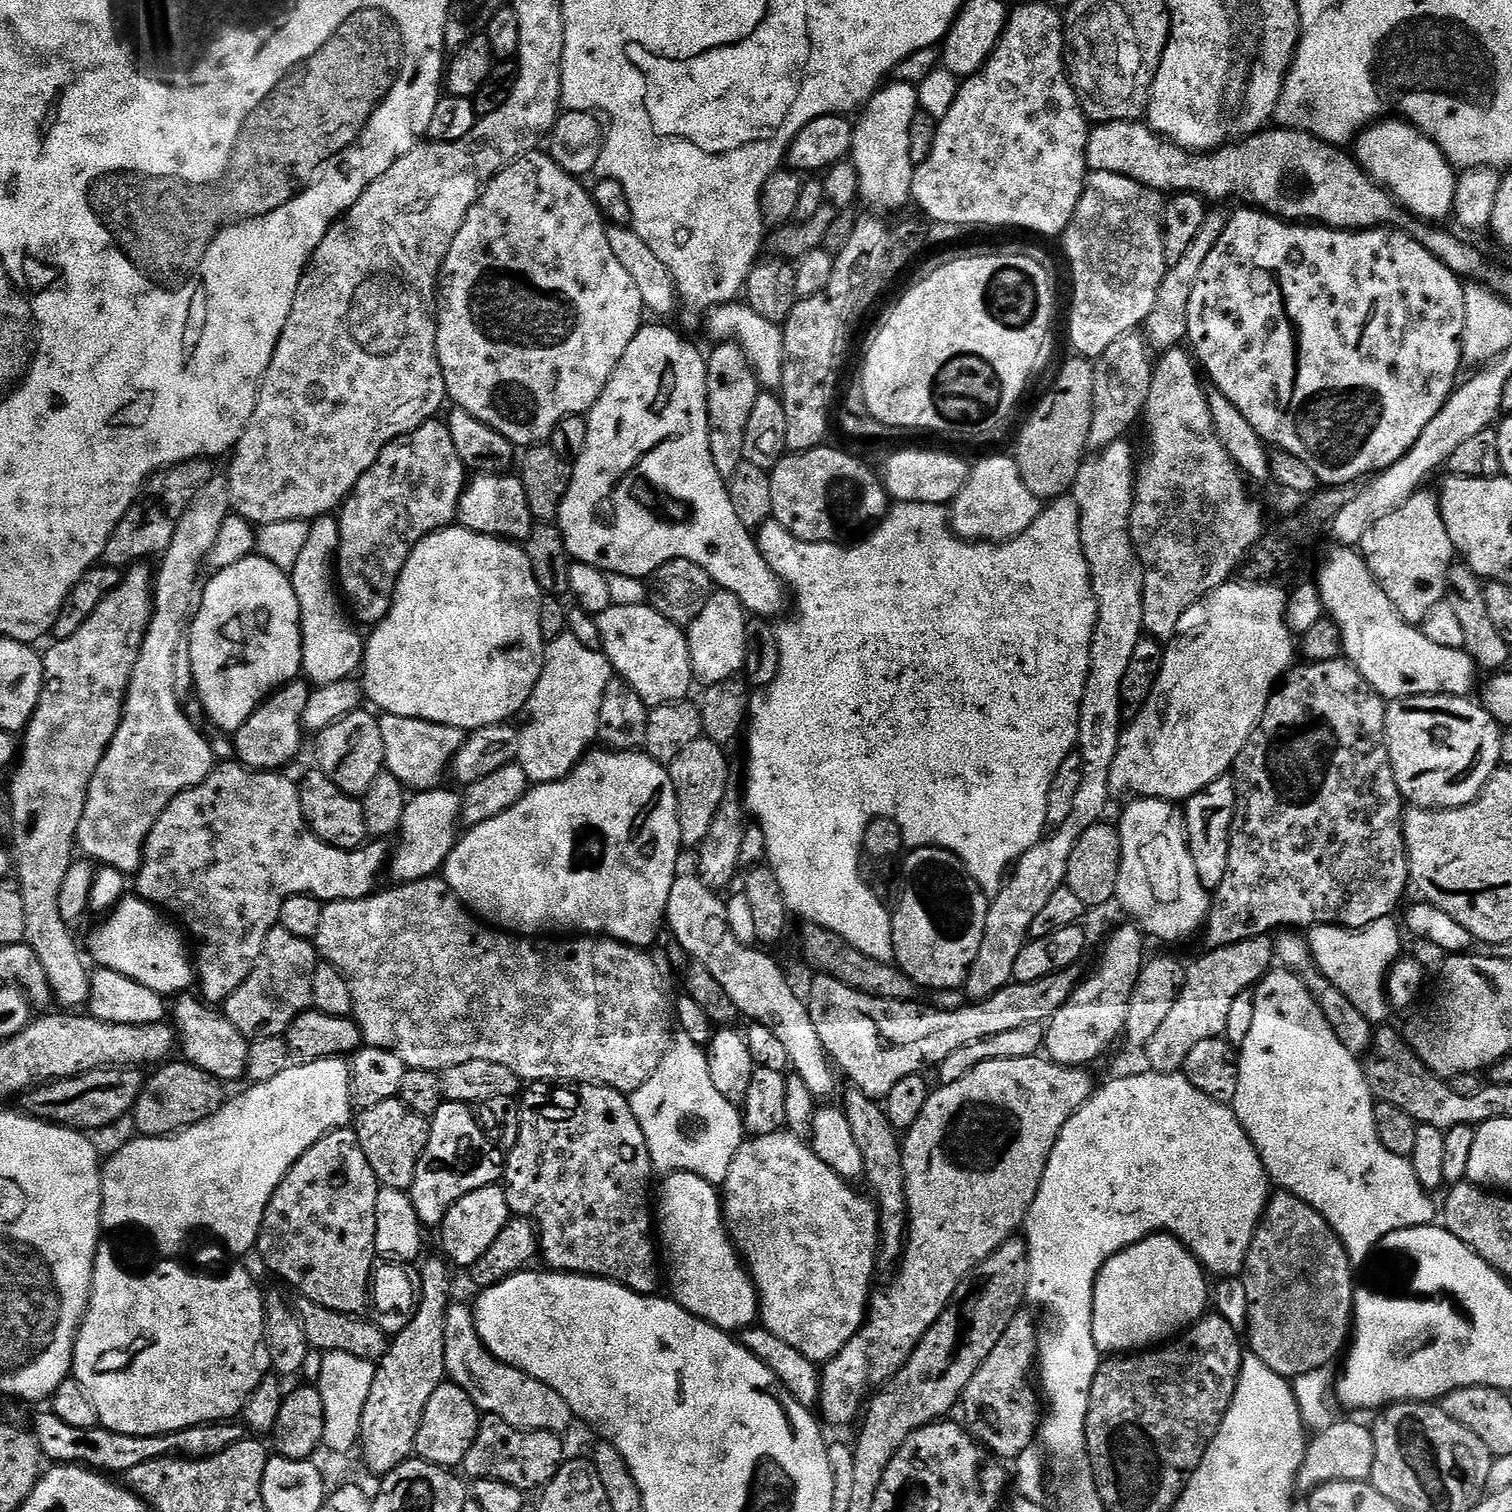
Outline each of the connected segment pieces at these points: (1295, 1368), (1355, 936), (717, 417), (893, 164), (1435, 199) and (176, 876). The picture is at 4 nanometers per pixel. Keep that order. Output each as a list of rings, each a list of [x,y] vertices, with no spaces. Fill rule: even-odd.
[[[1283,1190],[1268,1197],[1262,1218],[1256,1227],[1254,1242],[1246,1256],[1242,1279],[1249,1306],[1246,1344],[1276,1374],[1295,1378],[1333,1363],[1345,1351],[1352,1330],[1352,1310],[1356,1284],[1352,1280],[1354,1265],[1334,1230],[1302,1198]]]
[[[1387,916],[1378,922],[1370,922],[1370,926],[1365,928],[1317,924],[1306,936],[1318,971],[1334,986],[1338,986],[1338,990],[1342,990],[1342,994],[1346,994],[1346,998],[1350,998],[1350,1002],[1358,1006],[1358,1010],[1367,1012],[1368,1019],[1373,1022],[1387,1021],[1384,1019],[1387,1018],[1388,1012],[1390,1013],[1390,1005],[1386,977],[1393,964],[1402,956],[1401,929],[1398,924],[1396,929],[1394,921],[1392,916]]]
[[[720,342],[706,356],[706,394],[708,395],[708,428],[710,429],[710,455],[714,457],[714,466],[718,466],[718,474],[731,478],[734,470],[745,463],[744,443],[746,442],[746,422],[750,422],[750,413],[754,411],[754,402],[761,394],[759,380],[752,371],[746,354],[734,342]]]
[[[888,82],[872,95],[859,113],[860,121],[855,121],[850,162],[858,174],[859,199],[872,207],[869,209],[892,212],[912,200],[910,122],[914,122],[919,107],[913,85]]]
[[[1384,118],[1365,128],[1354,141],[1354,155],[1367,176],[1383,186],[1405,213],[1412,212],[1408,214],[1424,222],[1444,222],[1444,219],[1448,220],[1453,215],[1457,169],[1453,168],[1442,150],[1425,132],[1419,132],[1407,120]]]
[[[220,762],[213,767],[212,773],[198,786],[187,788],[182,794],[178,794],[172,799],[170,806],[166,806],[166,810],[162,810],[158,822],[154,822],[154,830],[150,830],[150,834],[144,843],[144,860],[140,863],[139,872],[135,873],[134,876],[134,880],[136,880],[134,892],[135,895],[141,896],[147,904],[153,904],[155,908],[171,914],[179,921],[183,931],[190,937],[190,944],[194,949],[194,980],[198,988],[200,984],[201,993],[199,992],[199,995],[209,1005],[220,1006],[230,998],[230,994],[234,994],[234,990],[238,990],[238,986],[242,986],[242,982],[246,982],[250,970],[254,970],[254,966],[262,954],[262,946],[266,946],[266,934],[270,934],[270,930],[279,925],[282,902],[286,902],[286,898],[312,896],[321,902],[366,899],[377,891],[378,885],[376,883],[379,882],[383,872],[385,875],[386,865],[390,860],[389,845],[384,844],[387,843],[383,839],[376,838],[365,844],[363,848],[355,848],[354,850],[340,850],[330,846],[326,842],[322,842],[322,838],[318,838],[310,830],[310,826],[302,814],[300,789],[295,779],[287,780],[284,774],[276,770],[257,772],[254,768],[245,768],[239,762]]]

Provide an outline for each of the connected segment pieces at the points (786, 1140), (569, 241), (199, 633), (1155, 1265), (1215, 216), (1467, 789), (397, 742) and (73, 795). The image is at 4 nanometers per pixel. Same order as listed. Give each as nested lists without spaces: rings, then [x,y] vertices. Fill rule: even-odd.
[[[787,1130],[745,1139],[738,1154],[734,1154],[734,1162],[730,1162],[730,1174],[726,1174],[722,1185],[724,1227],[728,1229],[728,1237],[736,1245],[741,1261],[746,1262],[748,1274],[752,1277],[752,1285],[756,1287],[756,1298],[760,1301],[759,1323],[766,1330],[770,1330],[770,1334],[782,1338],[782,1342],[794,1346],[794,1350],[806,1354],[806,1358],[817,1362],[833,1360],[842,1350],[842,1346],[846,1346],[846,1342],[850,1342],[850,1338],[854,1338],[854,1334],[864,1324],[870,1307],[870,1293],[873,1291],[872,1275],[878,1272],[880,1213],[877,1205],[867,1195],[864,1197],[862,1193],[855,1192],[852,1188],[855,1187],[849,1181],[834,1174],[834,1170],[830,1170],[830,1166],[826,1166],[826,1162],[822,1162],[822,1158],[814,1154],[811,1143],[800,1140]]]
[[[533,150],[527,152],[525,156],[520,156],[510,166],[503,168],[488,183],[484,191],[480,193],[480,197],[478,197],[474,202],[474,206],[466,214],[466,218],[462,222],[462,230],[458,230],[458,234],[454,238],[452,245],[449,246],[446,258],[440,267],[440,275],[438,277],[438,311],[436,312],[436,353],[438,354],[438,362],[442,366],[442,378],[444,379],[444,390],[447,399],[455,407],[466,410],[470,414],[474,414],[474,418],[486,422],[486,426],[498,430],[498,434],[502,434],[511,444],[517,446],[543,445],[551,437],[554,426],[558,426],[558,422],[562,422],[562,418],[566,418],[567,416],[584,416],[591,410],[594,402],[598,402],[598,398],[602,394],[606,382],[614,374],[614,370],[618,366],[622,354],[626,354],[626,346],[630,346],[630,342],[634,342],[634,334],[638,334],[638,330],[646,320],[646,309],[642,302],[642,293],[638,290],[634,278],[630,278],[630,274],[619,264],[618,258],[614,258],[614,254],[610,251],[608,228],[606,227],[604,215],[600,213],[598,206],[592,200],[591,191],[587,187],[583,188],[580,184],[583,183],[577,177],[572,176],[566,170],[562,170],[562,166],[558,166],[558,162],[554,162],[551,155],[545,154],[543,151]]]
[[[247,556],[242,562],[234,562],[234,566],[219,569],[213,576],[216,577],[209,584],[207,581],[203,585],[200,608],[192,619],[186,647],[192,659],[195,695],[200,695],[214,727],[221,728],[221,733],[235,734],[263,700],[301,675],[304,666],[302,613],[293,577],[278,570],[274,562],[266,562],[266,558]]]
[[[1158,1232],[1142,1242],[1114,1254],[1102,1266],[1094,1286],[1094,1346],[1102,1354],[1136,1354],[1171,1341],[1177,1334],[1192,1327],[1210,1308],[1210,1282],[1204,1265],[1196,1260],[1177,1236]]]
[[[1216,206],[1208,211],[1206,222],[1202,222],[1202,230],[1198,230],[1194,243],[1183,252],[1182,258],[1178,258],[1178,262],[1174,262],[1168,266],[1168,273],[1162,278],[1162,286],[1158,286],[1158,298],[1154,298],[1154,310],[1150,310],[1150,314],[1145,318],[1142,325],[1142,331],[1148,341],[1148,347],[1157,353],[1163,354],[1169,352],[1171,348],[1179,348],[1188,339],[1190,294],[1194,294],[1194,282],[1198,282],[1198,274],[1202,270],[1202,262],[1206,262],[1206,257],[1210,255],[1210,250],[1214,250],[1218,238],[1222,238],[1222,234],[1228,225],[1229,213],[1227,211],[1223,212],[1220,208],[1223,207]]]
[[[1403,696],[1386,708],[1386,730],[1390,762],[1398,790],[1417,808],[1461,808],[1474,802],[1486,782],[1501,767],[1501,725],[1475,699],[1463,696]]]
[[[401,716],[379,717],[384,747],[384,766],[387,772],[394,774],[405,789],[413,793],[425,792],[441,787],[446,769],[458,754],[466,735],[465,729],[458,726],[446,726],[438,722],[426,722],[422,718],[402,718]]]
[[[144,562],[131,565],[123,573],[120,584],[110,590],[102,602],[98,602],[94,614],[82,622],[81,628],[75,634],[70,634],[70,638],[52,642],[48,653],[43,653],[42,694],[28,727],[22,733],[18,759],[11,773],[12,785],[8,788],[8,800],[12,803],[12,824],[16,827],[12,832],[13,845],[11,844],[14,849],[14,876],[20,882],[26,913],[24,939],[34,954],[38,954],[38,962],[42,962],[42,970],[46,970],[55,1003],[60,1003],[64,1010],[80,1010],[87,1005],[88,995],[92,993],[92,978],[90,968],[84,965],[85,953],[81,945],[80,948],[76,945],[73,929],[58,910],[58,894],[62,891],[66,870],[70,870],[78,848],[76,835],[82,822],[82,810],[86,810],[90,782],[118,730],[120,719],[124,717],[124,699],[130,678],[134,674],[134,662],[138,662],[142,638],[152,617],[154,572],[148,566]]]

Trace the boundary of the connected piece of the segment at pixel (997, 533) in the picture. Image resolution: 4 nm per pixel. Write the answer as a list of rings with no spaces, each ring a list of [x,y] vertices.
[[[1011,455],[1008,456],[988,456],[985,460],[980,460],[977,464],[971,465],[968,481],[966,486],[962,486],[962,490],[952,499],[950,505],[950,523],[952,525],[953,532],[957,536],[961,536],[964,540],[971,540],[973,542],[1007,542],[1009,540],[1016,539],[1018,534],[1022,534],[1027,528],[1040,516],[1042,511],[1042,502],[1034,494],[1030,494],[1030,490],[1026,490],[1026,482],[1022,482],[1022,474],[1018,470],[1015,459]]]

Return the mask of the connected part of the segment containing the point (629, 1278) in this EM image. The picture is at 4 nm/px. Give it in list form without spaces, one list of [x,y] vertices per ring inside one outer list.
[[[532,1082],[523,1089],[520,1102],[520,1133],[518,1142],[507,1153],[502,1177],[502,1187],[506,1194],[508,1211],[513,1217],[532,1221],[538,1233],[538,1252],[553,1272],[567,1272],[578,1276],[599,1276],[602,1280],[612,1280],[624,1288],[635,1292],[652,1294],[662,1284],[662,1264],[658,1259],[658,1240],[654,1235],[654,1212],[650,1207],[648,1191],[652,1188],[654,1169],[650,1150],[646,1146],[646,1134],[634,1118],[632,1101],[625,1093],[608,1088],[605,1084],[578,1084],[575,1082]]]

